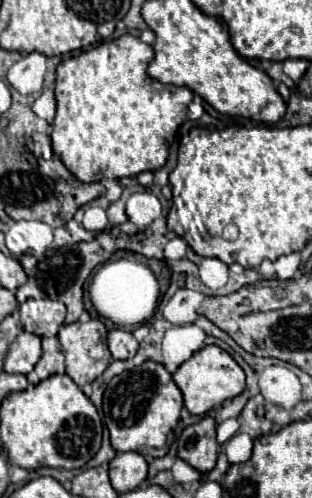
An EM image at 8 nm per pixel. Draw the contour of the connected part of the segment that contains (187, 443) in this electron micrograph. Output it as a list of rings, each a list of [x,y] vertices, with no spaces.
[[[206,416],[198,424],[184,428],[178,438],[178,456],[198,472],[210,472],[216,466],[218,456],[216,420]]]

